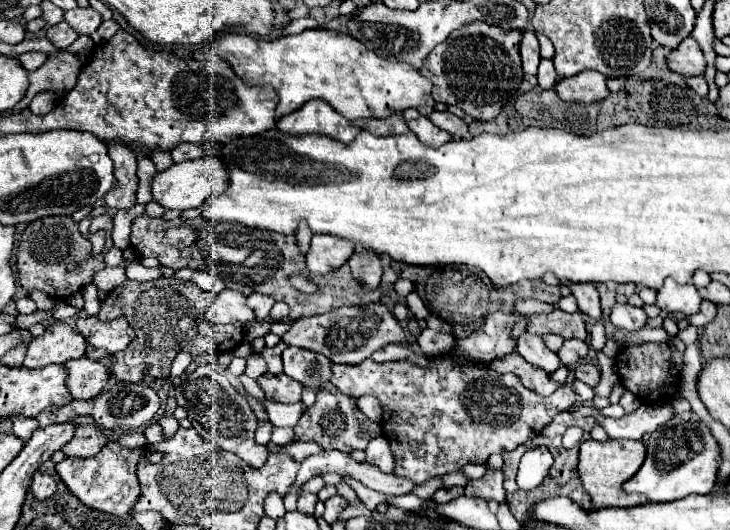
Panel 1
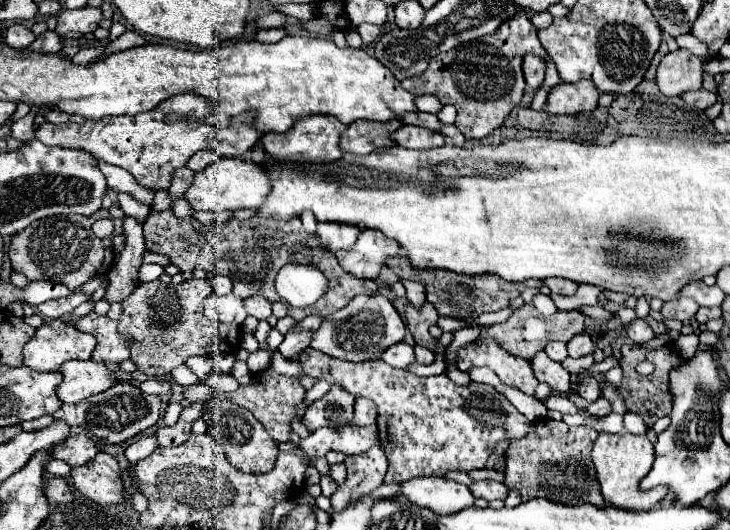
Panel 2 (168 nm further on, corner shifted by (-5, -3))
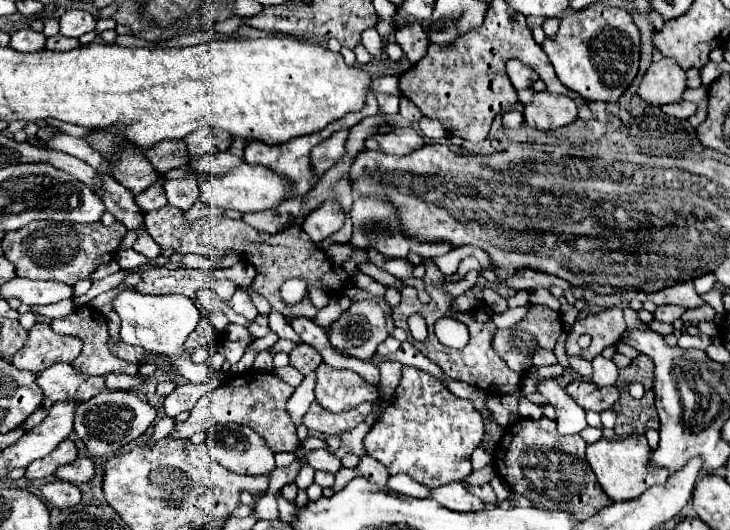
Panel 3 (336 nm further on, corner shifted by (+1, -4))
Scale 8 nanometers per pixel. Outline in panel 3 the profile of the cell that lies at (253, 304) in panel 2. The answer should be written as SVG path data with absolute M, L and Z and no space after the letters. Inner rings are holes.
M237 290L235 294L233 294L233 298L229 300L229 308L231 310L235 310L237 314L241 314L241 316L245 316L247 320L255 320L255 316L259 314L257 312L257 308L253 306L253 302L249 300L249 296L243 292L243 290Z

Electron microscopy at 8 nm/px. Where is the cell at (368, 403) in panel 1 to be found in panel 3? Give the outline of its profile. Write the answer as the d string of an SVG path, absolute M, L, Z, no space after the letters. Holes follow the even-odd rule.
M313 402L307 414L303 416L303 424L307 426L307 430L317 430L321 434L341 434L357 428L357 424L361 424L367 418L371 408L373 404L359 404L353 410L333 414L333 412L325 412L321 404Z

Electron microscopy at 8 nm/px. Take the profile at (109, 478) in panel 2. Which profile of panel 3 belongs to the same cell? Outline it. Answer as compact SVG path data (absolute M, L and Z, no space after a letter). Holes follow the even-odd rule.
M87 456L77 458L75 462L61 466L53 476L59 478L59 480L65 480L65 482L71 482L71 484L87 482L87 480L93 478L93 460L87 458Z

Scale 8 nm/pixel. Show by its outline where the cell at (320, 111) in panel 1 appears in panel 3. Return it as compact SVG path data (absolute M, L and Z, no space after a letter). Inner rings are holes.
M386 75L379 77L373 80L371 91L366 99L365 108L363 108L363 110L347 114L345 118L341 118L339 122L329 124L325 130L321 130L321 132L317 132L317 134L291 138L291 140L287 140L287 142L283 142L283 144L275 144L275 146L269 146L269 144L263 144L263 142L257 142L257 140L247 142L247 146L245 146L245 162L247 162L247 164L261 164L261 166L267 166L267 168L271 168L271 170L275 170L275 172L285 174L287 178L291 178L291 180L293 180L293 190L291 190L289 198L305 196L305 194L309 192L309 180L315 176L315 174L311 172L311 166L309 166L309 152L311 152L311 148L313 148L313 146L317 146L319 142L323 142L325 138L329 138L333 132L343 130L343 128L351 128L351 126L355 126L359 120L378 114L379 106L375 96L379 92L387 92L387 88L389 88L389 91L392 91L392 93L395 93L397 96L402 95L399 88L399 78L397 76Z

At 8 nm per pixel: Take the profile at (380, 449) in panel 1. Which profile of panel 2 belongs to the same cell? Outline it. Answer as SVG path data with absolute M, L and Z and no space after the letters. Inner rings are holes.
M377 443L371 451L367 451L367 455L349 455L345 459L345 465L347 479L331 497L333 513L343 511L343 507L359 501L361 497L369 495L371 489L383 483L387 472L387 457L380 443Z

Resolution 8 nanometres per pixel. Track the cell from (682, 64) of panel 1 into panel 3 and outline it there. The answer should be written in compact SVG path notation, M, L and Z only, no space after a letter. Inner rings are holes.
M661 58L649 66L637 94L651 106L663 106L679 102L685 88L685 70L681 70L675 60Z

